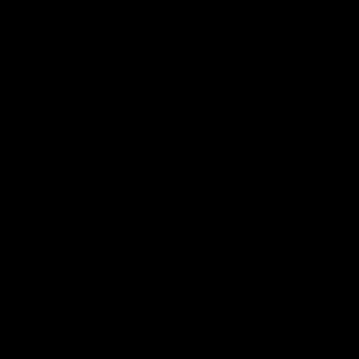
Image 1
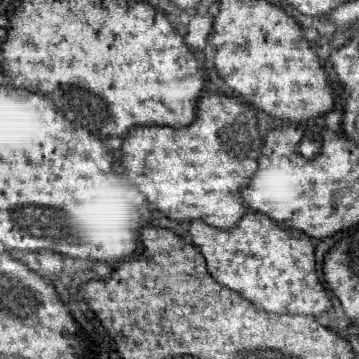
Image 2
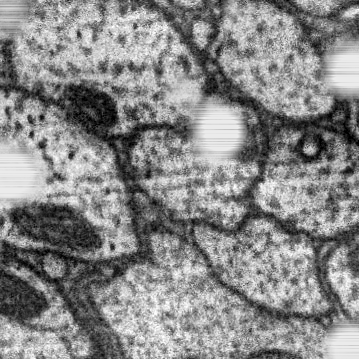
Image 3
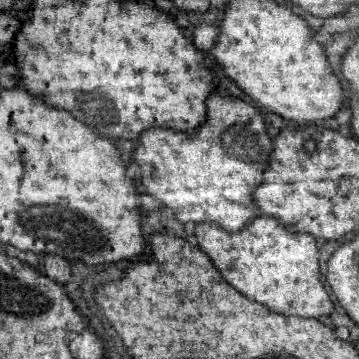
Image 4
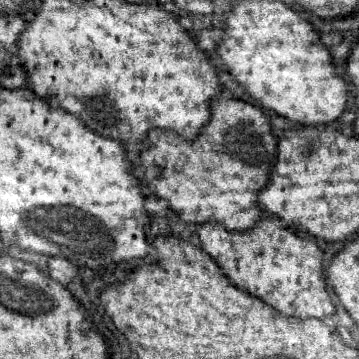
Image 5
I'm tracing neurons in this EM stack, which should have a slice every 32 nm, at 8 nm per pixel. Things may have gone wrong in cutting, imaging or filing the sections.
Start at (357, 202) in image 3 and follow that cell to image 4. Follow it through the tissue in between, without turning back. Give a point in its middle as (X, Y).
(314, 194)

